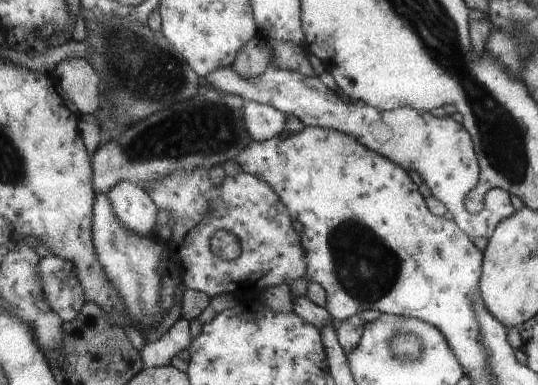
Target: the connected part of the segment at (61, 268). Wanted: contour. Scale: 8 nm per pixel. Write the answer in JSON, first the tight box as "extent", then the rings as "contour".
{"extent":[38,256,87,323],"contour":[[[52,256],[42,259],[38,269],[50,306],[65,323],[76,321],[87,299],[78,266],[70,260]]]}

